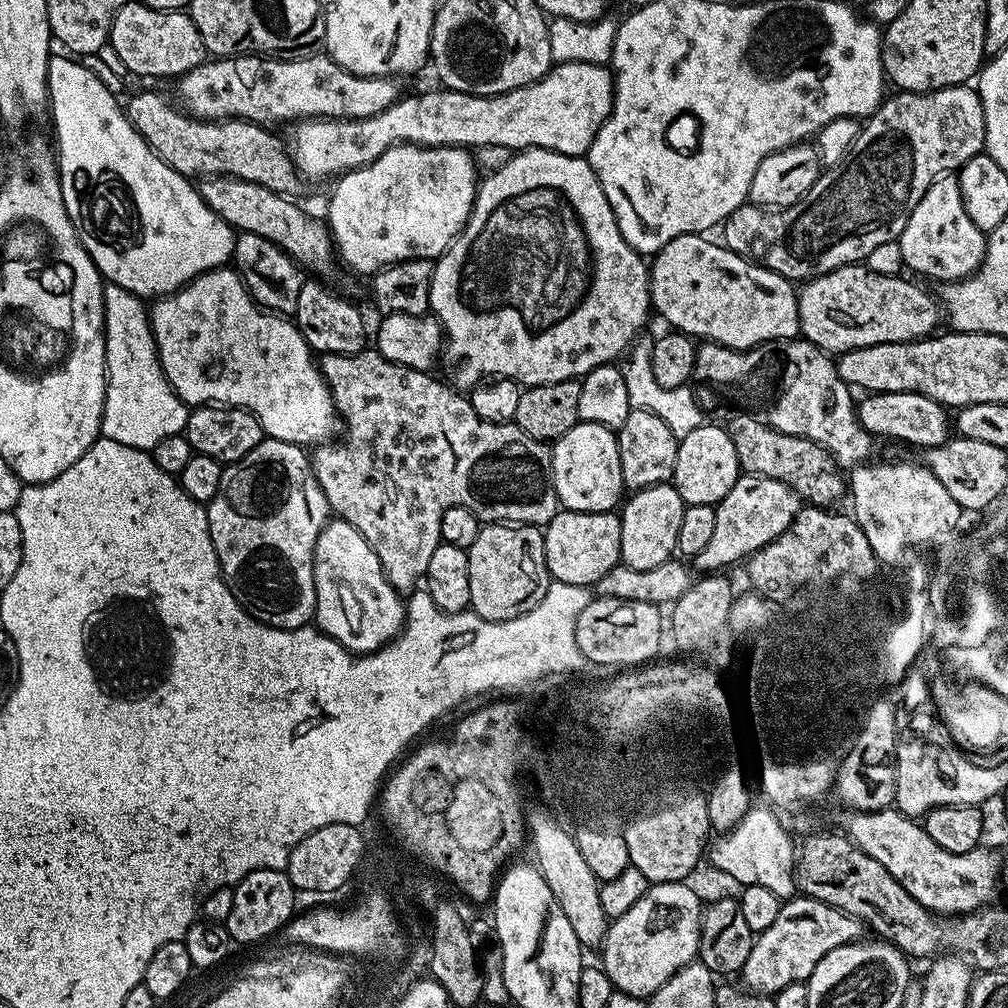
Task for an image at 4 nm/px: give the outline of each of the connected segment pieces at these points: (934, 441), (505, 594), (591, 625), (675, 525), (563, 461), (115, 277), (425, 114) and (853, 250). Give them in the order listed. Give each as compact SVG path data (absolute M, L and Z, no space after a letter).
M874 392L863 397L864 401L856 404L856 417L868 431L869 436L889 436L892 440L901 440L904 444L917 444L920 450L927 450L945 444L950 438L950 412L943 404L934 402L934 398L926 398L926 394L917 392Z
M490 524L481 527L478 538L466 550L470 566L470 608L482 618L490 622L502 622L510 618L518 618L518 614L526 614L526 610L534 610L538 602L542 602L542 594L546 594L550 583L546 566L546 546L544 533L534 524Z
M596 596L578 614L578 626L576 637L578 638L578 650L587 658L589 665L617 664L620 670L627 670L633 666L643 666L657 659L656 651L660 648L660 631L665 631L666 624L660 621L661 609L650 602L630 602L622 598L610 598L609 596Z
M671 483L655 484L633 491L623 501L624 512L619 513L622 526L622 563L634 570L654 570L654 566L662 566L662 562L673 559L677 555L678 530L682 526L685 507L684 499Z
M577 422L554 441L551 450L552 485L561 509L610 512L621 503L626 489L622 478L622 458L618 458L618 442L613 429L594 422Z
M53 55L48 62L48 98L50 116L52 112L52 124L56 127L57 149L55 148L55 151L58 153L62 202L66 206L66 214L70 214L70 222L74 222L74 226L78 230L82 246L86 246L86 250L101 276L107 283L122 286L127 292L133 292L134 295L141 298L149 298L148 296L163 298L189 284L195 276L225 267L233 259L236 250L237 229L228 225L218 214L214 214L214 210L210 210L210 206L206 206L206 202L200 197L199 187L189 177L166 166L166 162L162 162L162 158L158 158L158 154L154 154L154 150L148 145L146 138L142 138L142 134L138 134L138 130L134 130L134 126L128 121L125 105L121 101L120 104L116 101L115 94L104 85L103 78L94 69L87 68L84 65L87 63L73 58L71 55L60 55L64 56Z
M566 62L549 68L541 80L522 86L518 90L503 92L497 96L475 96L465 92L453 92L441 87L440 92L424 92L421 96L408 96L391 104L382 114L374 114L365 120L329 120L313 118L291 125L292 133L286 137L288 155L296 164L301 177L320 180L323 176L339 177L346 172L374 162L392 144L421 144L423 148L467 148L482 146L506 146L513 150L545 148L567 156L584 156L594 142L602 122L612 109L614 77L605 65L590 62Z
M955 84L953 88L939 88L933 92L901 92L897 91L896 96L889 95L884 103L867 117L866 123L861 127L858 138L850 146L846 158L842 162L825 167L821 171L820 177L806 190L806 194L798 202L794 202L788 208L773 210L759 204L745 202L741 208L734 210L725 218L722 225L724 237L722 243L724 247L734 254L745 257L755 263L761 264L771 272L776 272L779 276L784 276L793 282L807 282L814 276L821 276L830 270L838 270L847 264L858 264L867 261L870 250L875 250L878 246L884 245L891 240L899 240L914 206L922 202L922 194L933 184L939 176L955 173L963 164L970 162L970 158L981 155L984 152L984 135L986 134L986 122L984 121L984 111L980 101L979 91L975 87Z

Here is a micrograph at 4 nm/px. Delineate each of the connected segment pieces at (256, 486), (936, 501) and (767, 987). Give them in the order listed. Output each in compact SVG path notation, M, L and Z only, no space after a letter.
M265 438L260 441L250 454L246 454L240 460L227 465L222 474L222 482L218 486L218 494L206 505L208 509L208 525L210 526L210 538L216 547L220 571L224 574L224 580L228 583L228 589L234 594L234 598L255 620L263 624L269 624L272 628L302 628L313 623L316 614L316 591L314 590L314 546L318 542L318 534L324 529L324 525L330 519L330 509L326 502L326 494L322 494L322 486L318 486L318 478L314 478L314 470L309 453L301 445L282 442Z
M896 460L893 464L872 463L873 462L865 462L863 464L857 464L855 468L851 469L850 496L852 492L852 509L850 509L850 512L856 521L856 525L862 530L862 534L866 534L866 542L870 542L870 550L874 550L876 559L881 565L901 563L908 552L920 550L928 546L924 544L929 544L929 546L935 545L936 542L942 538L943 533L961 527L962 521L960 521L960 516L962 516L962 509L958 506L958 502L954 502L954 498L950 498L950 493L946 491L946 486L942 486L942 482L938 482L938 478L934 478L932 471L923 463L917 462L917 464L911 464L908 460Z
M800 894L783 901L778 918L774 918L770 930L759 933L752 941L750 958L746 958L742 973L743 987L753 992L775 994L791 984L805 983L810 974L814 974L814 966L818 966L818 962L822 962L830 950L861 939L860 931L862 925L853 916L810 896Z

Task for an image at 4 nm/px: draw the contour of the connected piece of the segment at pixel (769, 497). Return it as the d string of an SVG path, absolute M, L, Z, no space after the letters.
M741 474L730 489L730 494L715 505L716 525L710 543L702 549L702 554L694 558L694 564L704 574L714 574L719 570L728 570L731 564L747 561L762 546L774 542L794 522L800 512L802 501L800 495L786 482L774 478Z

